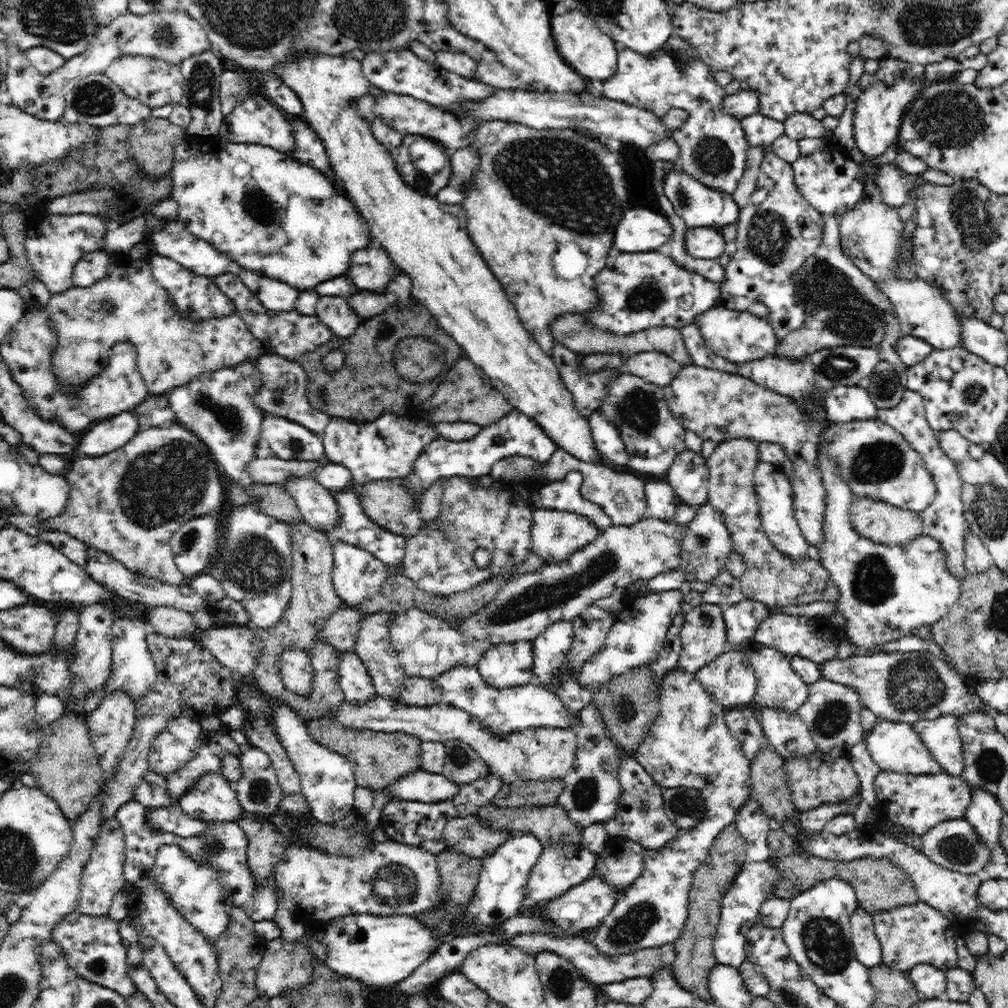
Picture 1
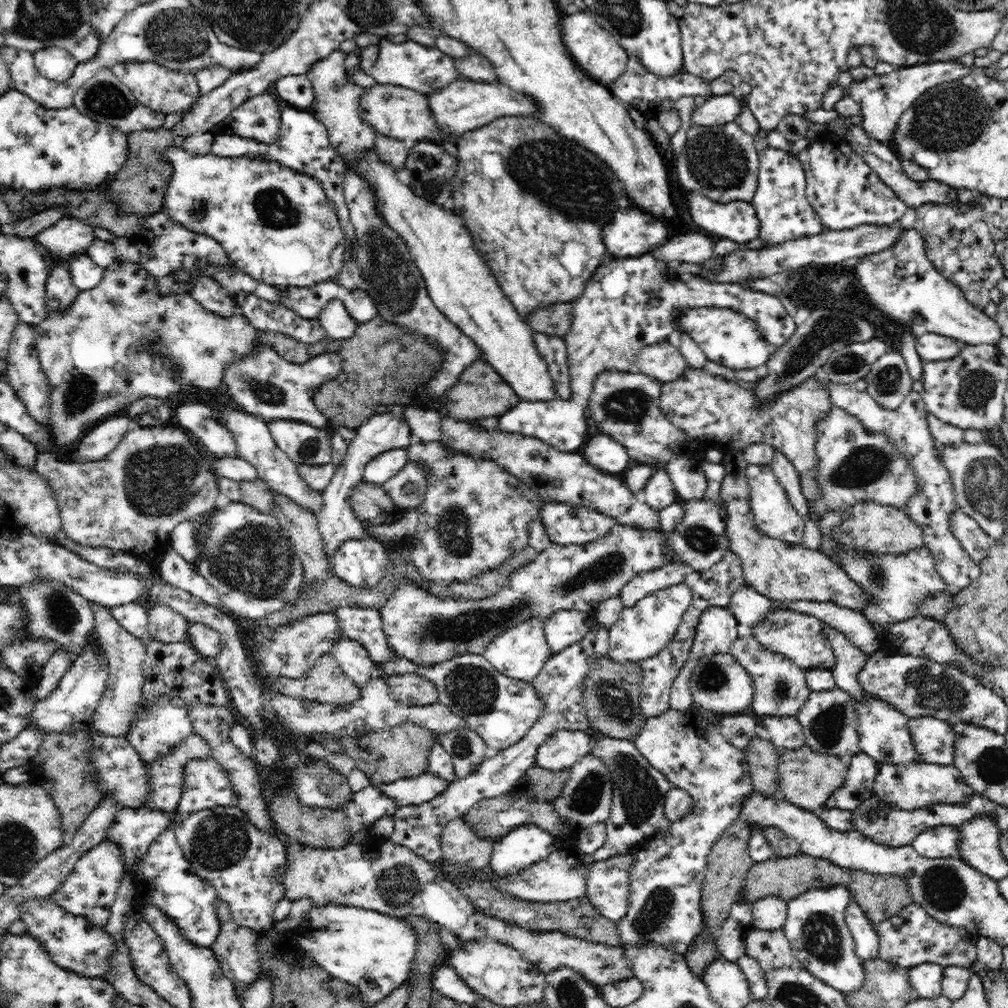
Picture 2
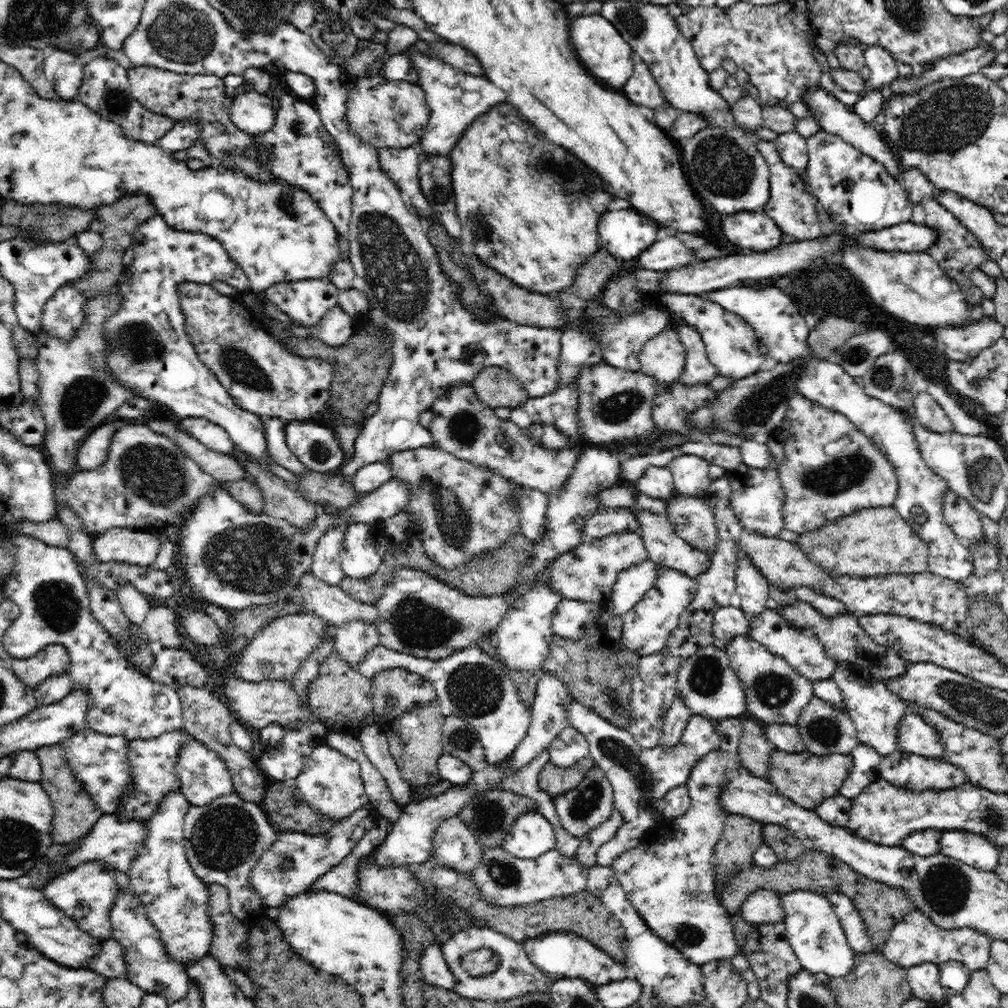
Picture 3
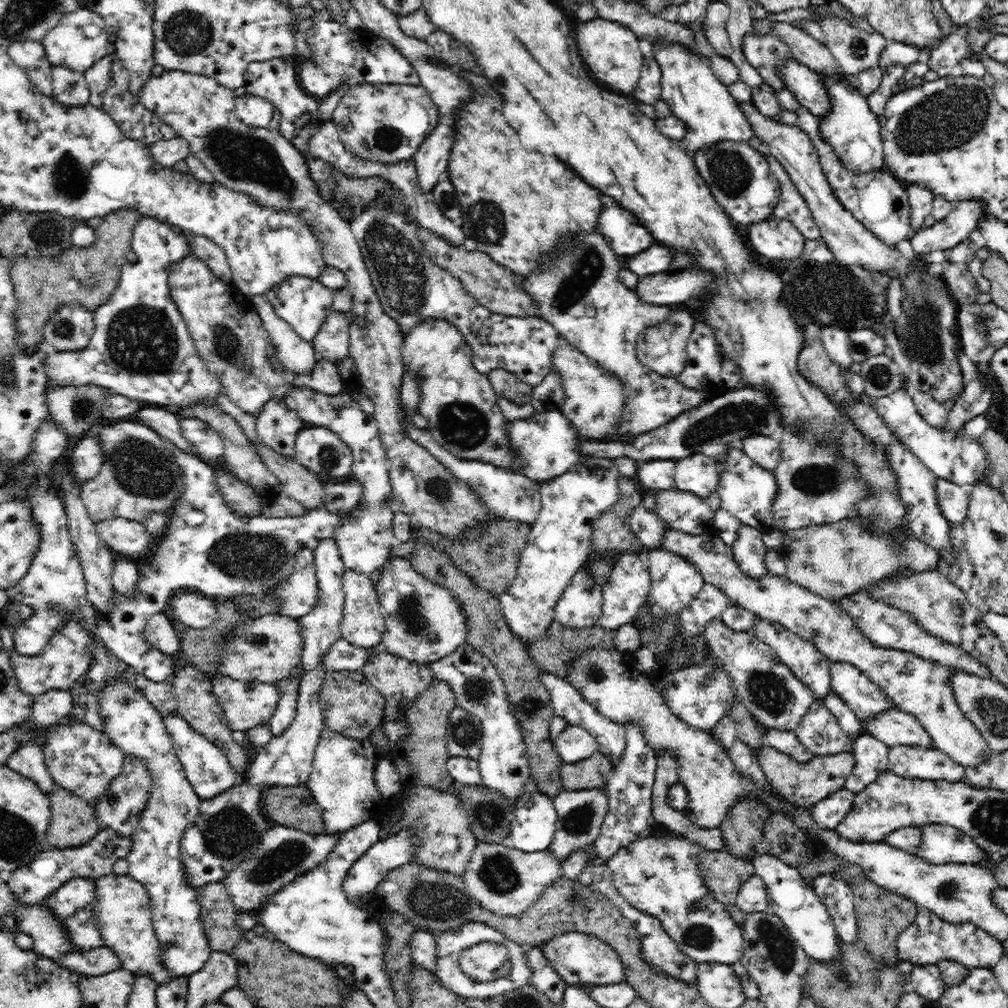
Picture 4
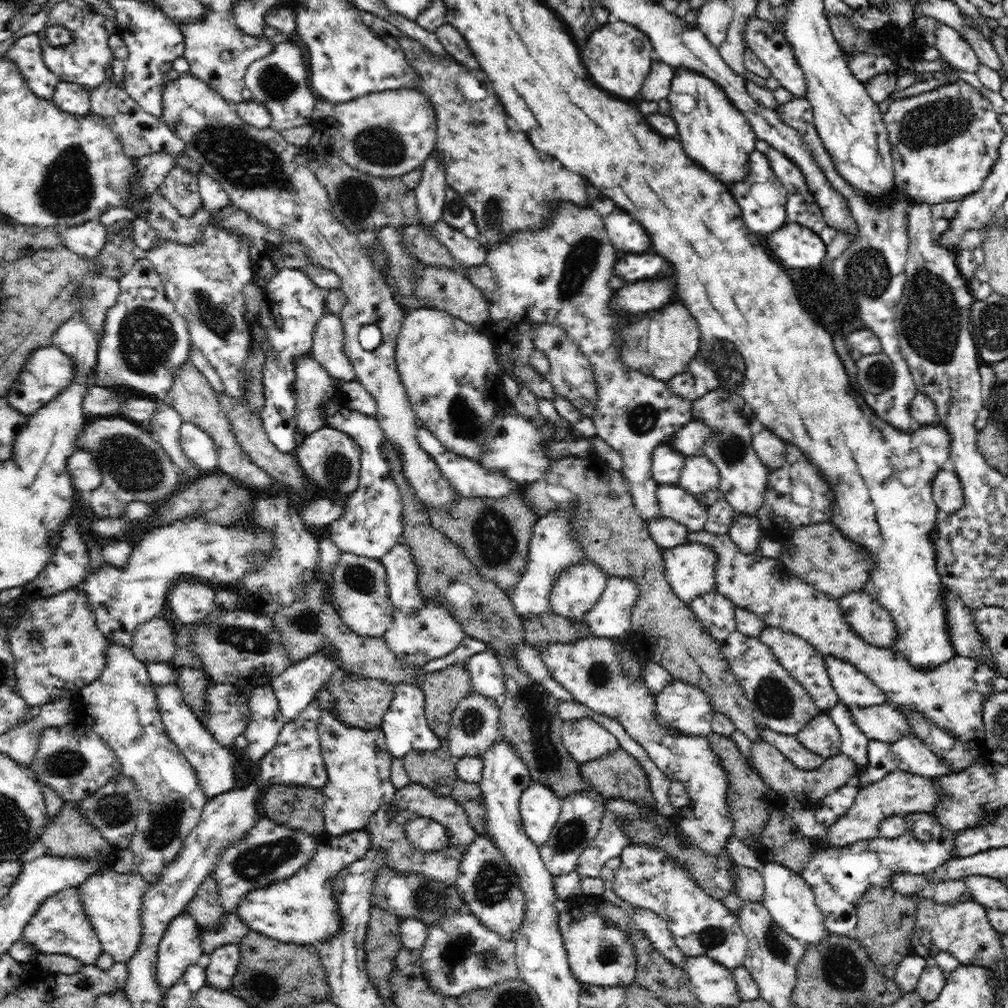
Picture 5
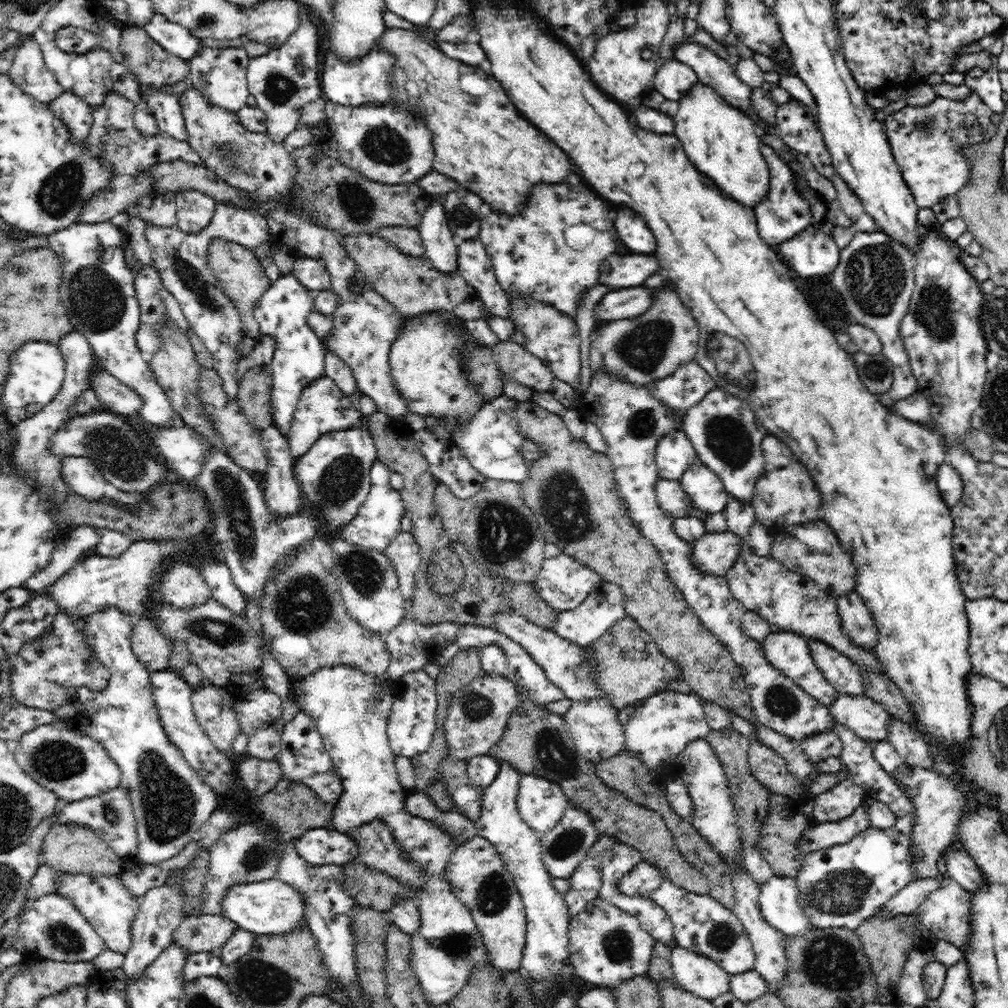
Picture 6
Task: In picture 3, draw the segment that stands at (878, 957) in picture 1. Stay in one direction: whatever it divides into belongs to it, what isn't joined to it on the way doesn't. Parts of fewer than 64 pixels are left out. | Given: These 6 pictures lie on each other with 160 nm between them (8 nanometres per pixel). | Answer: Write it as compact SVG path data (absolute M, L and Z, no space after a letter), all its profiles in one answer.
M837 890L824 892L823 894L830 900L831 906L834 907L834 912L838 915L839 923L844 929L851 949L856 953L873 952L867 926L862 920L862 914L855 907L853 899Z

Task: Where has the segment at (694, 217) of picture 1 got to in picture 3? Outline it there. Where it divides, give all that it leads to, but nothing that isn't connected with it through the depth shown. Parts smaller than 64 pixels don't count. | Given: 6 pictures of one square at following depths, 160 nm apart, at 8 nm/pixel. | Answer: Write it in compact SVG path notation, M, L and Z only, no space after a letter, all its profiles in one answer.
M762 211L722 215L720 228L728 241L741 250L772 251L784 244L781 226Z

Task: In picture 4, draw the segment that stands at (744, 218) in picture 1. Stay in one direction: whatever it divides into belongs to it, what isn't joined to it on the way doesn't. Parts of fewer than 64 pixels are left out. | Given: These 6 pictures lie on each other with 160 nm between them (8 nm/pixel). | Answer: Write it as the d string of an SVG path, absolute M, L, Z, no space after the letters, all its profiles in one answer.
M754 135L749 141L750 147L760 151L767 162L769 170L773 176L777 178L780 184L780 200L774 208L774 217L781 220L788 220L797 226L802 234L805 234L806 240L818 240L821 233L816 223L814 223L813 213L810 211L809 205L802 197L801 192L792 182L786 169L778 162L778 159L770 152L766 143L762 142Z

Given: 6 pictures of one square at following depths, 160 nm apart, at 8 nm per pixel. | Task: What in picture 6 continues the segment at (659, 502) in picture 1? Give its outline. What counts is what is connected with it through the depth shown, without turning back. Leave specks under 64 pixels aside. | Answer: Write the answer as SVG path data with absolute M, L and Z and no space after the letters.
M674 429L658 440L655 463L659 479L679 481L690 466L700 464L692 441L682 429Z

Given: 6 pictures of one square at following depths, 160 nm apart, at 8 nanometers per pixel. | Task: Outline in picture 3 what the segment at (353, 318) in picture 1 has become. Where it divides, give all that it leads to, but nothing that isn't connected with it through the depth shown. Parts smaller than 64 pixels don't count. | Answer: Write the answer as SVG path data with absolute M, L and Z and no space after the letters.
M340 305L333 306L326 311L317 329L317 338L334 348L344 346L357 331L353 317L344 312Z

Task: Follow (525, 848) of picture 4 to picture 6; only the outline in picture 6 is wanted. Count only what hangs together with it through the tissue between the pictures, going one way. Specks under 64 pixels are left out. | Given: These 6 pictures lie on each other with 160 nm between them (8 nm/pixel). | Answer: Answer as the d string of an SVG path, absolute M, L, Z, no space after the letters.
M533 773L519 778L517 807L526 825L539 834L549 832L572 806L559 784Z

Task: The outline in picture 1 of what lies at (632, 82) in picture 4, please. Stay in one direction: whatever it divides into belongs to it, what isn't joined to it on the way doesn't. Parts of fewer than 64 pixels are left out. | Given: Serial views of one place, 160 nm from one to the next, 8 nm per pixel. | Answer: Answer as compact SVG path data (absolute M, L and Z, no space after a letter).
M571 8L562 15L552 14L551 20L552 33L557 43L558 52L578 73L584 77L603 81L616 72L619 45L602 32L589 16Z

